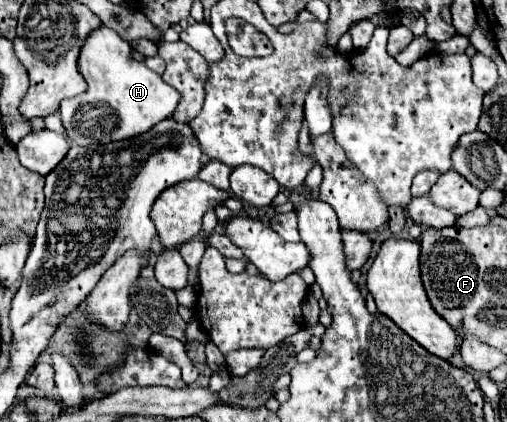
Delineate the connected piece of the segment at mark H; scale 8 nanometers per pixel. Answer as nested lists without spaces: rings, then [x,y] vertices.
[[[105,25],[91,31],[91,35],[85,39],[81,53],[79,53],[79,73],[87,81],[87,91],[73,99],[61,101],[59,113],[61,113],[63,127],[69,139],[81,147],[97,145],[97,143],[105,145],[105,143],[113,143],[121,139],[131,139],[137,133],[145,133],[159,121],[169,119],[179,103],[179,93],[171,85],[167,85],[161,79],[161,75],[155,75],[151,69],[147,69],[147,65],[141,65],[139,61],[135,61],[131,57],[131,45]]]

